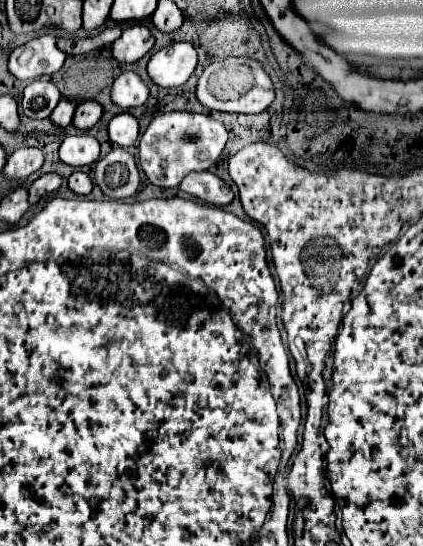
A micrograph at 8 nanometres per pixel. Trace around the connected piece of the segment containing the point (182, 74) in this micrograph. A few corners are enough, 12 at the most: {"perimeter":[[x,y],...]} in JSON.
{"perimeter":[[189,42],[155,52],[147,72],[155,84],[185,84],[197,66]]}

